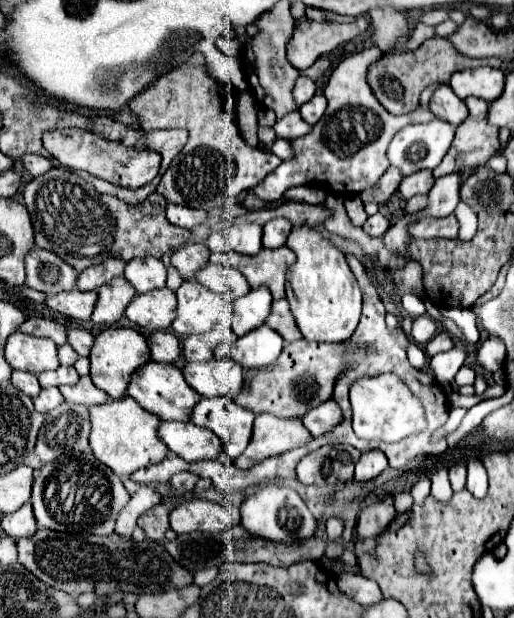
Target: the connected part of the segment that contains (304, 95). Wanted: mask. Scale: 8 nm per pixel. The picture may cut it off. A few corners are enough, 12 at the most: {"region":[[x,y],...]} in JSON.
{"region":[[299,76],[293,88],[299,106],[311,100],[317,84],[307,76]]}

